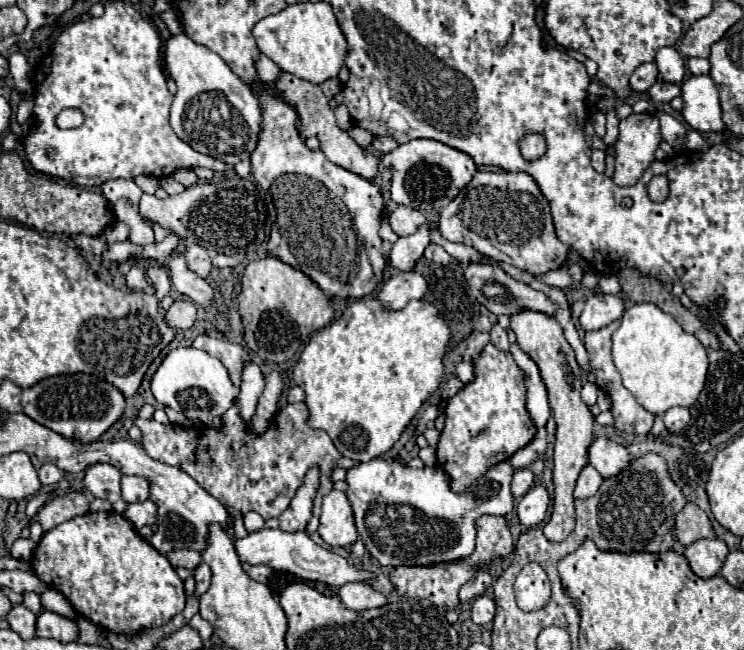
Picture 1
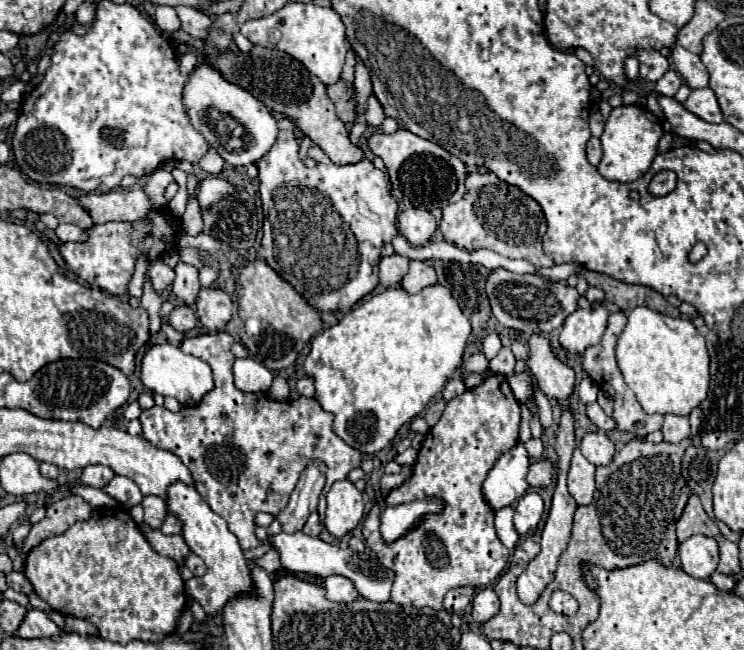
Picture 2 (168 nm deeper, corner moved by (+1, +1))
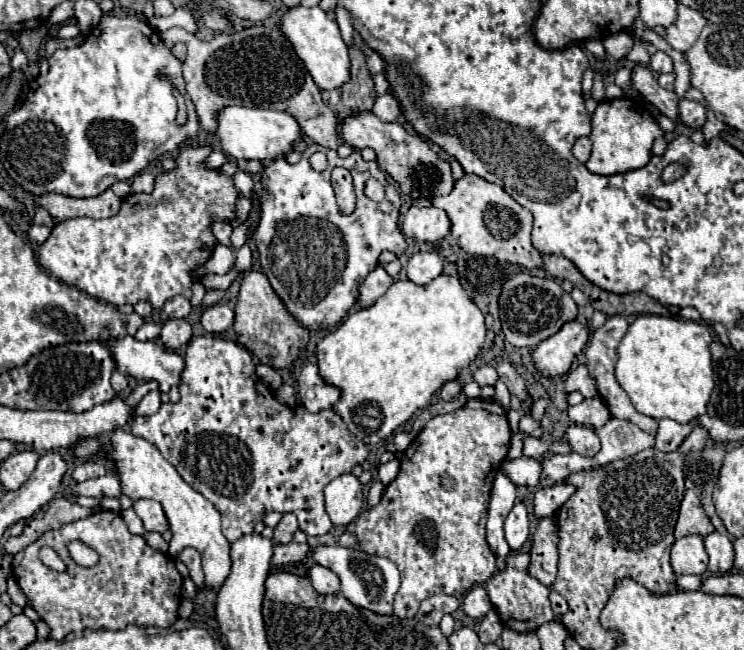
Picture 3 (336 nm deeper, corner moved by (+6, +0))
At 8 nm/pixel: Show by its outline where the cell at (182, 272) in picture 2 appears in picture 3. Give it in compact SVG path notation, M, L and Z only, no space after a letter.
M174 296L174 300L168 300L164 304L164 308L162 308L162 312L164 312L164 316L168 320L170 318L182 320L182 318L186 318L190 314L190 310L192 310L192 306L190 306L190 302L184 296Z

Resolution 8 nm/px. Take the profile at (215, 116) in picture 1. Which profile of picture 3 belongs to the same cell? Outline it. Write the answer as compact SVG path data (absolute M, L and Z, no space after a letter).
M228 106L218 114L218 138L226 156L236 160L262 160L272 162L292 150L302 138L302 128L288 112L268 108L238 108Z

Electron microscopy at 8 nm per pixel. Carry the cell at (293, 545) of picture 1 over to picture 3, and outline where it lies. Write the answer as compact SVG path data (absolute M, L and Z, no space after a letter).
M316 546L310 550L308 556L314 564L322 564L338 574L340 578L340 592L342 596L358 608L366 608L370 612L388 616L392 614L392 602L400 588L400 574L392 560L382 556L370 556L362 550L342 548L342 546Z

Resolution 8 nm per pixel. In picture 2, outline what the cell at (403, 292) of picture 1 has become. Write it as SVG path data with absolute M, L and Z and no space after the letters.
M411 261L411 267L409 267L409 273L401 279L401 287L407 291L407 293L419 293L421 289L429 287L429 285L435 285L437 283L437 275L435 275L435 269L425 265L423 261Z

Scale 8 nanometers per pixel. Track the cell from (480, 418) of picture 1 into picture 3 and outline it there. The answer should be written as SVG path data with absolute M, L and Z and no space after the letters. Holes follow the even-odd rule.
M468 400L460 410L434 416L414 442L406 448L400 460L398 476L388 484L382 500L372 510L364 510L356 520L356 536L366 554L390 558L402 576L402 586L394 598L394 614L398 618L412 618L420 602L434 594L464 596L476 584L484 584L496 572L496 556L486 548L486 514L494 476L504 462L510 448L510 426L504 410L482 400ZM448 474L456 480L454 490L440 488L440 476Z

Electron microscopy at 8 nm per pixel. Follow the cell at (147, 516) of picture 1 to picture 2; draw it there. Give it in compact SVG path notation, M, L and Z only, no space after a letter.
M149 495L143 499L143 511L145 511L145 523L153 529L159 529L163 519L165 519L165 513L167 513L167 505L163 503L163 499L155 497L155 495Z

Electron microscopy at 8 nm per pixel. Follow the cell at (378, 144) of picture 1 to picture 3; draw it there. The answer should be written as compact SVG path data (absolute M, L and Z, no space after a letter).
M386 92L384 96L376 98L376 104L372 108L372 112L382 120L382 122L394 122L400 116L400 104L394 96L394 92Z

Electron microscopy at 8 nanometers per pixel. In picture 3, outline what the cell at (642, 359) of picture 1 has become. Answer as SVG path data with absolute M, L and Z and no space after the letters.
M656 314L638 316L618 346L616 380L640 414L688 424L706 414L706 404L714 390L710 342L712 334L700 322Z

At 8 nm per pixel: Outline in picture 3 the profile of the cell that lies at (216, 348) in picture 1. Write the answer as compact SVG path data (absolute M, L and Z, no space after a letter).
M200 336L200 338L192 338L184 350L184 362L186 362L186 368L182 372L182 380L180 380L180 402L178 404L162 404L160 410L154 414L154 416L134 416L130 420L130 430L134 436L140 436L144 440L148 440L150 444L154 444L160 454L176 468L176 472L194 488L198 490L204 498L208 498L216 510L222 514L222 534L228 538L228 542L234 542L238 540L240 536L244 534L250 534L254 532L254 524L260 522L268 512L276 510L276 512L292 512L296 514L298 518L298 524L300 524L300 530L304 530L308 536L320 536L320 534L326 534L334 528L332 520L328 518L326 510L324 510L324 486L334 480L336 476L340 474L348 474L352 470L354 464L362 464L366 458L368 458L368 450L366 446L362 444L362 440L358 440L346 426L346 422L334 412L334 410L322 410L318 414L312 414L308 412L306 408L302 406L286 406L286 404L280 404L274 394L270 392L270 388L266 388L260 378L256 376L256 364L252 360L252 354L242 348L240 344L228 340L228 338L222 338L222 336Z

